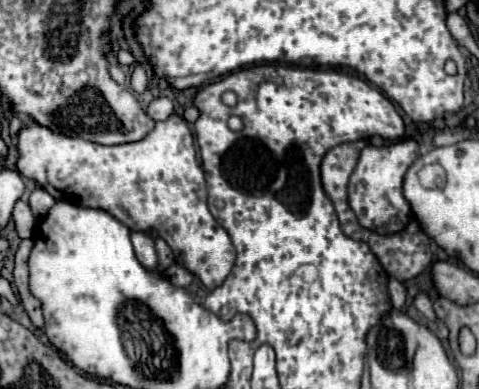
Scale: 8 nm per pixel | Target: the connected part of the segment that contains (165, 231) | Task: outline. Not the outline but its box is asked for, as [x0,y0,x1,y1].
[17,114,235,290]

